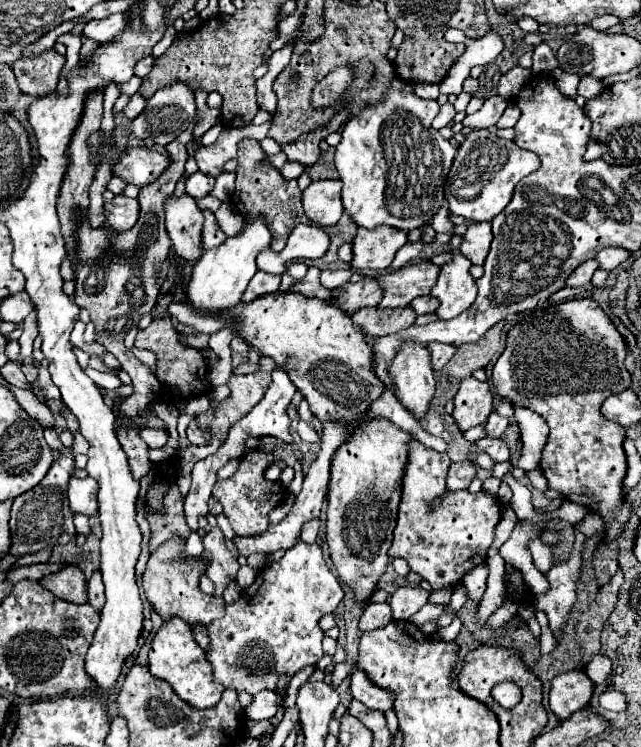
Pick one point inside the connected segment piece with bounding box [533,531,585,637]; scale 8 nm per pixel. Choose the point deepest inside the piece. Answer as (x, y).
(557, 600)

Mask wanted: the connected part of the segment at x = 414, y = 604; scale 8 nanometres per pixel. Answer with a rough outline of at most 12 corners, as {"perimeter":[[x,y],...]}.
{"perimeter":[[399,587],[389,597],[393,619],[409,619],[431,591]]}

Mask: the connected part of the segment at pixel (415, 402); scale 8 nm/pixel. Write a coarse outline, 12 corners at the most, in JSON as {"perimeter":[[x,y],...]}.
{"perimeter":[[403,345],[389,367],[397,401],[423,419],[435,395],[425,345]]}

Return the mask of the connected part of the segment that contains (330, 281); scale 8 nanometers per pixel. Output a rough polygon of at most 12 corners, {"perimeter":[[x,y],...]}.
{"perimeter":[[321,271],[327,289],[345,285],[351,279],[347,271]]}

